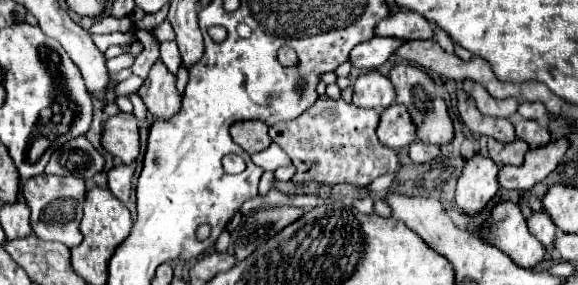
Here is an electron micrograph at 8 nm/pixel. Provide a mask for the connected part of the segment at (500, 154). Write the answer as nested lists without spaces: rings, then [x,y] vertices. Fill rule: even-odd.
[[[488,138],[488,156],[496,162],[496,164],[510,164],[510,166],[522,166],[524,162],[524,154],[528,150],[528,144],[522,142],[520,138],[516,138],[510,144],[502,144],[494,138]]]

